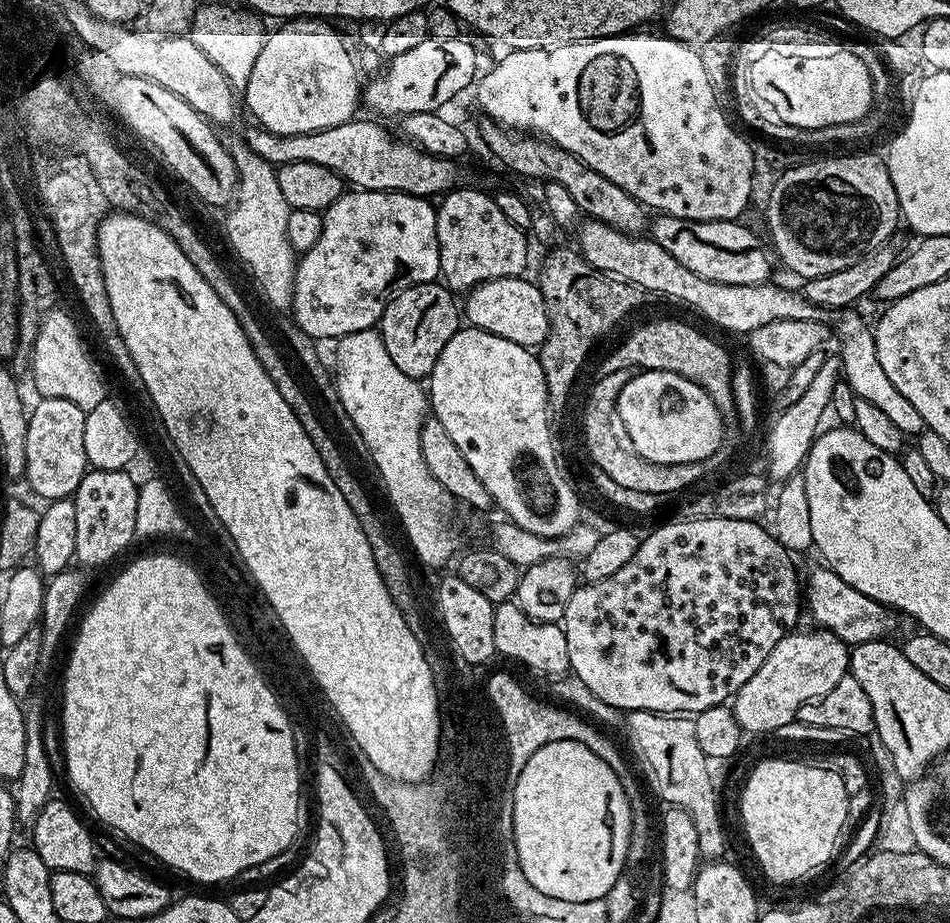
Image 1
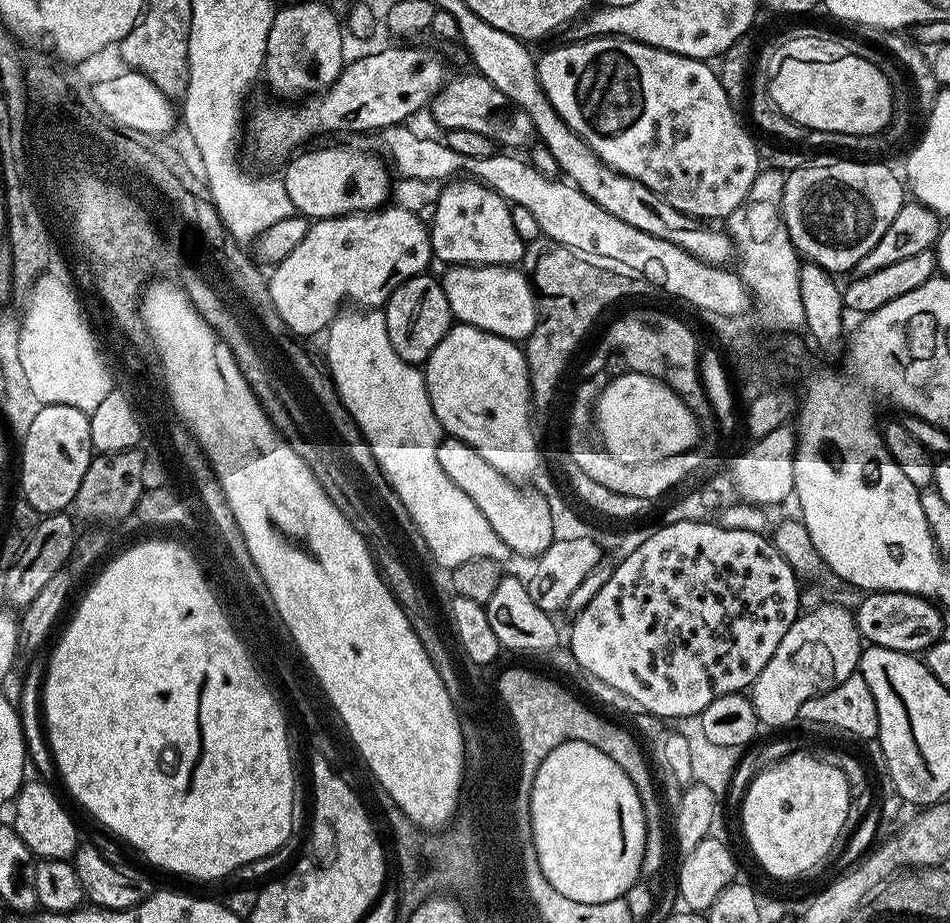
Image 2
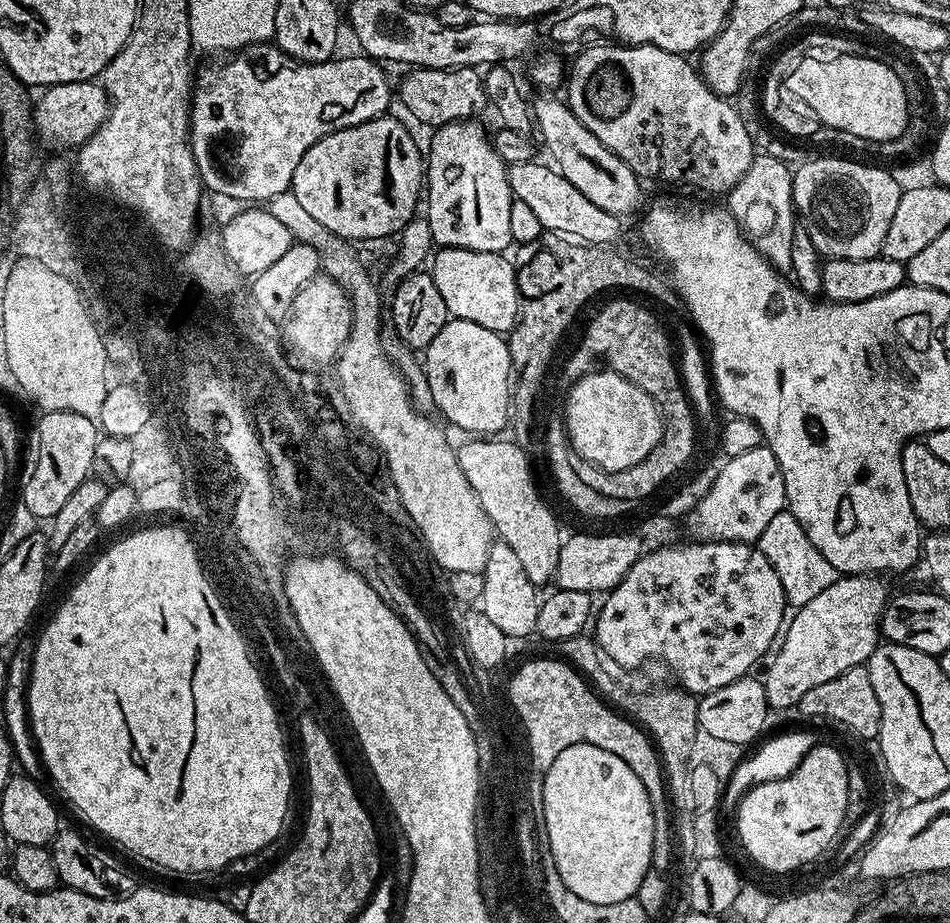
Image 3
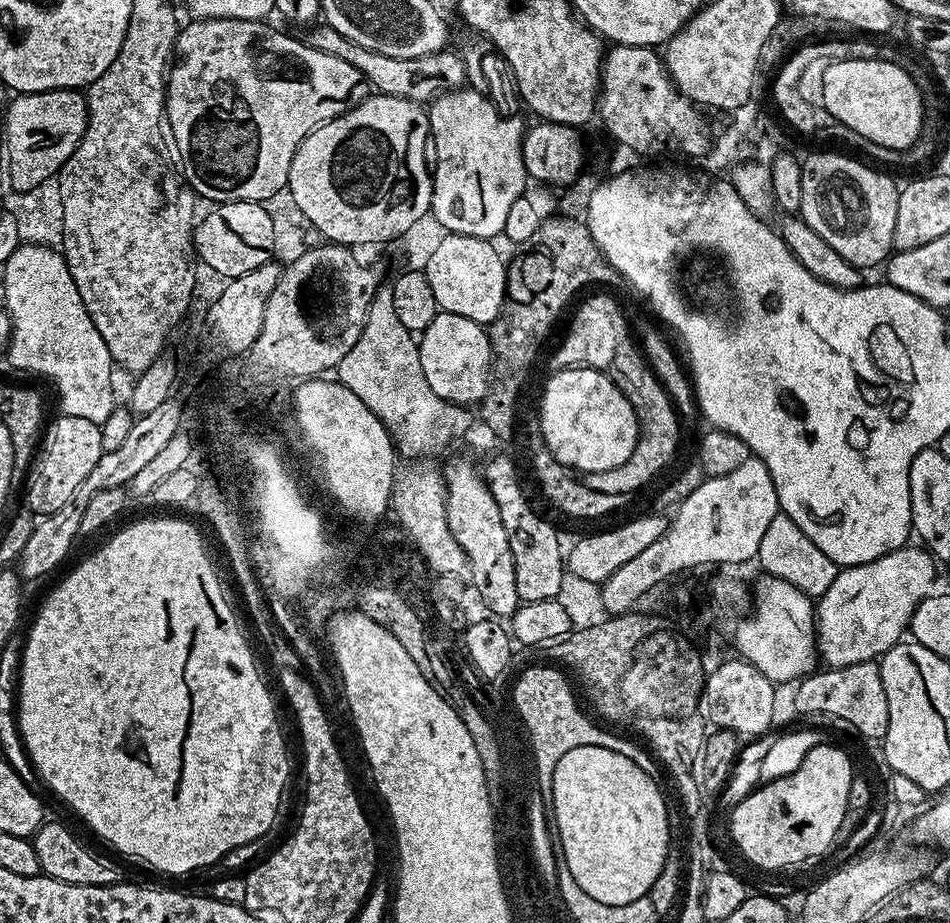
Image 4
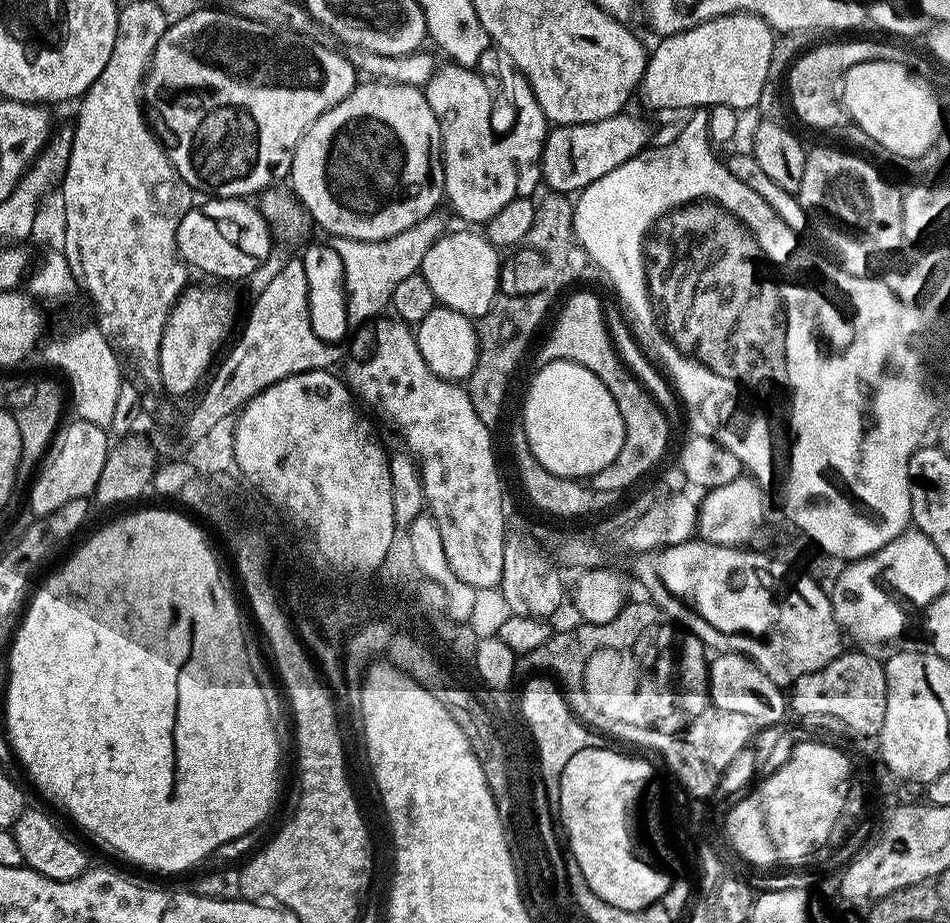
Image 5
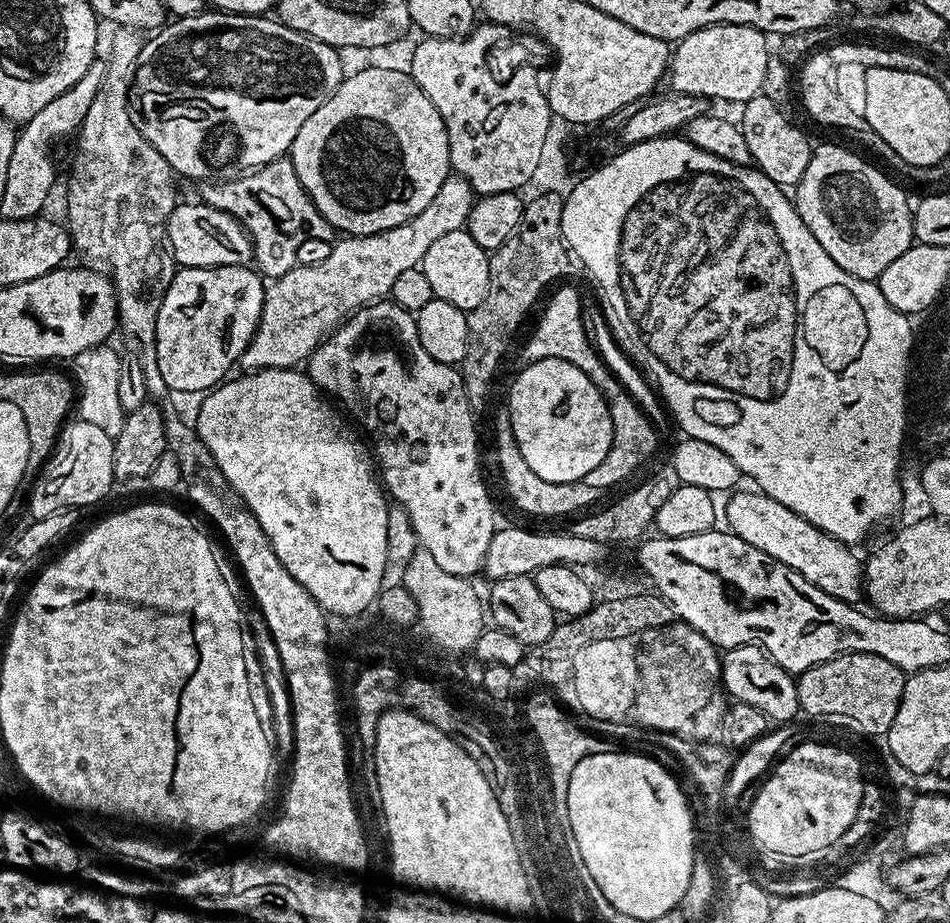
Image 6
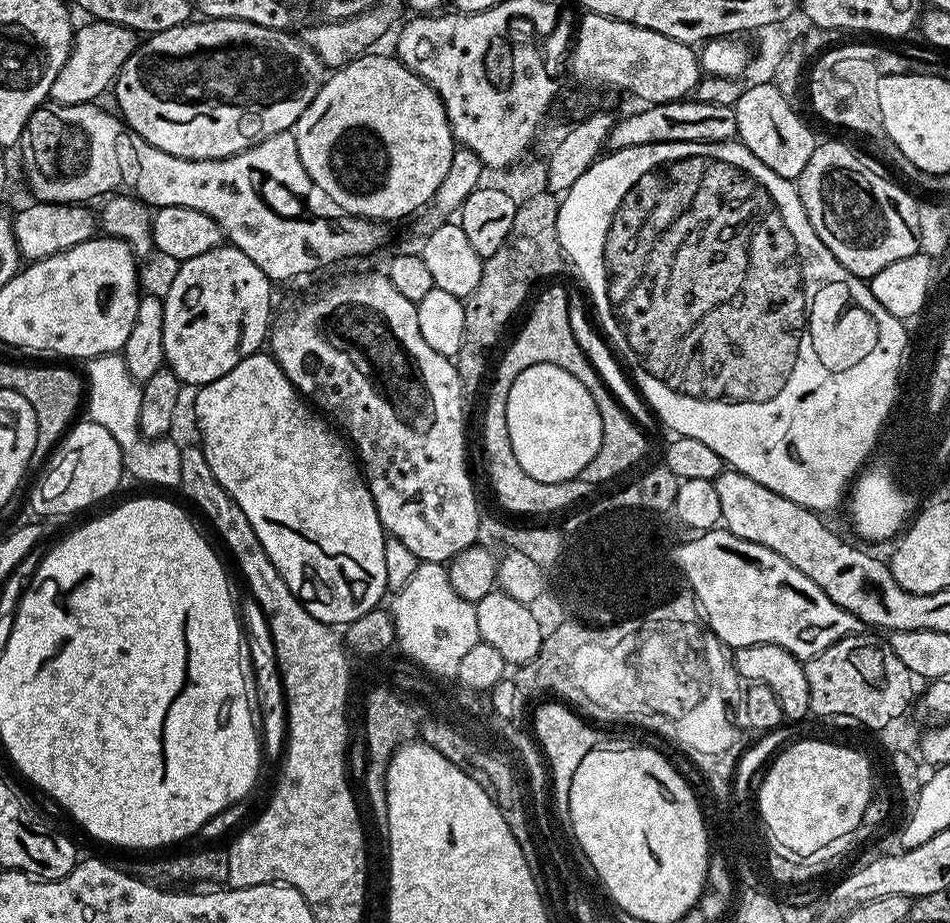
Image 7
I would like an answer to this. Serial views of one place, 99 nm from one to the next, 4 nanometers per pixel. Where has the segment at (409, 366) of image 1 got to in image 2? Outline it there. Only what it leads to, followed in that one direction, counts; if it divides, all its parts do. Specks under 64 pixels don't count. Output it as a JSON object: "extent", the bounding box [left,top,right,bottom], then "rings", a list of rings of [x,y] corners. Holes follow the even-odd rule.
{"extent":[382,274,454,365],"rings":[[[421,274],[404,280],[390,294],[382,308],[386,318],[386,334],[390,334],[390,346],[407,364],[423,365],[430,358],[434,346],[442,342],[454,323],[450,302],[446,302],[446,290],[432,274]]]}

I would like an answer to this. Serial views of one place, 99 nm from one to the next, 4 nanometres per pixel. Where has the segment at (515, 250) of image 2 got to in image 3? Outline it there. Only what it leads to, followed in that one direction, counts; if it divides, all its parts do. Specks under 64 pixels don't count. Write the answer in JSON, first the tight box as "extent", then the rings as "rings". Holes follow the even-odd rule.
{"extent":[426,119,514,252],"rings":[[[479,119],[471,120],[456,120],[452,124],[442,124],[435,129],[436,132],[432,136],[432,145],[426,148],[426,204],[428,200],[428,210],[426,217],[430,224],[430,234],[432,235],[433,245],[440,248],[465,248],[466,250],[478,250],[479,252],[499,252],[505,251],[504,247],[507,244],[513,243],[512,235],[510,234],[510,206],[514,199],[512,187],[508,181],[509,165],[504,163],[504,159],[496,153],[496,148],[490,139],[490,132],[480,125]]]}

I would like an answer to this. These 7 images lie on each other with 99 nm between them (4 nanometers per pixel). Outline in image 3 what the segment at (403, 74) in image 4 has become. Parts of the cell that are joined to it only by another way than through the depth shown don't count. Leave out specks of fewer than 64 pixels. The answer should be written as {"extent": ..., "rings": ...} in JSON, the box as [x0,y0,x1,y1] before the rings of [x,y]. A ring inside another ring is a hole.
{"extent":[398,67,489,126],"rings":[[[413,67],[398,84],[398,100],[416,120],[439,126],[456,120],[479,117],[483,108],[489,107],[485,77],[475,68],[417,68]]]}

